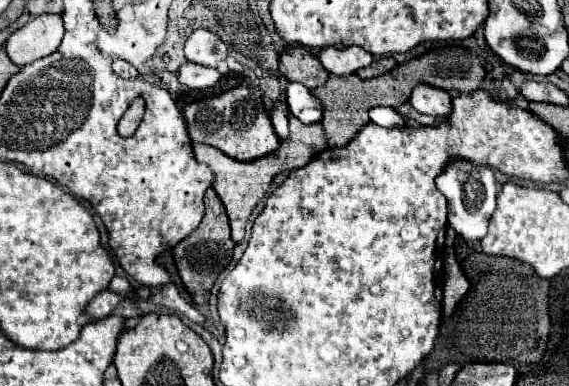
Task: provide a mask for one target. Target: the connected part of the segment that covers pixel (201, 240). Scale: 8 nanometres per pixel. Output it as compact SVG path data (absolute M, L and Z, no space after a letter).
M207 189L205 191L205 217L203 217L203 221L189 237L185 237L181 243L177 243L173 247L173 259L175 259L177 271L179 271L195 305L205 305L209 301L211 287L213 287L215 279L229 265L229 261L233 257L233 247L235 247L235 243L231 239L227 211L225 211L219 195L213 189Z

